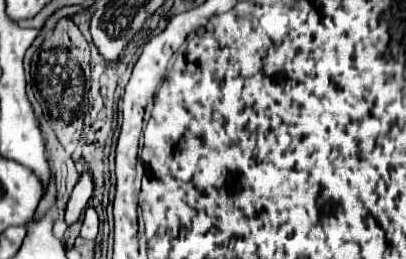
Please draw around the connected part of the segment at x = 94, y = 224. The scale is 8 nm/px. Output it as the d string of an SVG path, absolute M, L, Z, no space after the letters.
M87 207L84 212L80 236L84 237L84 239L92 239L94 241L96 235L98 235L99 224L96 210L93 207Z

